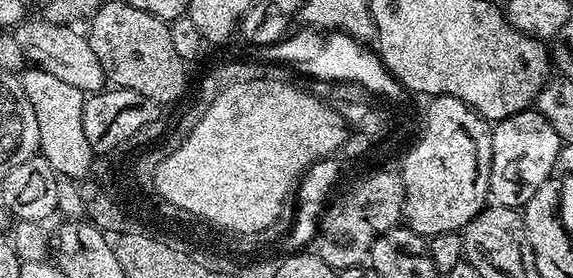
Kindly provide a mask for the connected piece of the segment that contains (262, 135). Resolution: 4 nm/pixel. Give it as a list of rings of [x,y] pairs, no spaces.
[[[235,82],[222,87],[213,112],[201,120],[201,128],[189,136],[189,144],[185,144],[169,164],[161,164],[161,172],[157,172],[161,192],[165,192],[169,200],[193,208],[193,212],[202,212],[221,224],[229,224],[229,229],[261,228],[261,224],[269,224],[273,216],[279,218],[277,204],[281,204],[289,180],[293,180],[297,172],[304,175],[318,160],[332,157],[333,151],[341,150],[346,142],[344,117],[320,95],[312,96],[309,92],[304,87],[285,88],[279,82]]]

